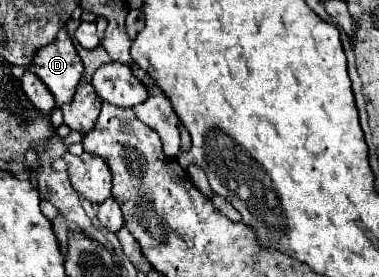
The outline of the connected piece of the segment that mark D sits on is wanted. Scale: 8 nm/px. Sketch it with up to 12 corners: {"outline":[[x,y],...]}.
{"outline":[[59,29],[35,51],[31,69],[57,107],[71,101],[83,63]]}

